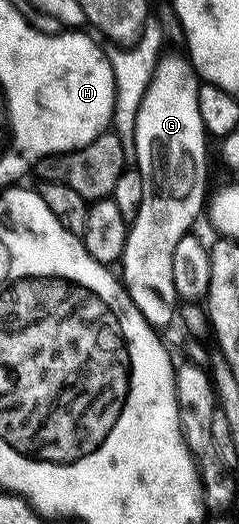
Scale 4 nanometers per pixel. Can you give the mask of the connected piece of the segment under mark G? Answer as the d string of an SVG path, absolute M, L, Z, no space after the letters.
M186 56L163 57L155 62L155 70L151 76L149 87L139 104L137 119L135 120L135 156L134 164L140 174L148 182L145 189L146 196L155 200L151 205L151 219L154 223L143 231L132 226L127 233L127 246L121 258L123 273L121 280L127 294L133 299L133 303L145 315L145 319L151 325L162 327L177 317L177 298L173 287L173 251L177 243L192 232L191 224L199 217L199 212L204 212L203 196L207 193L207 141L209 134L207 128L201 123L201 111L197 107L197 95L199 94L200 78L191 66Z

